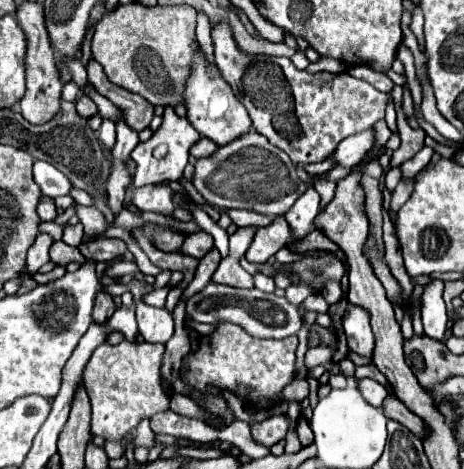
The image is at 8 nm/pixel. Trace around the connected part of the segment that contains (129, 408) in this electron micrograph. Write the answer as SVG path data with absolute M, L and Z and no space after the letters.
M120 342L118 346L102 344L94 350L84 368L82 382L92 402L92 434L104 440L122 442L144 420L170 408L170 394L160 374L164 344Z

